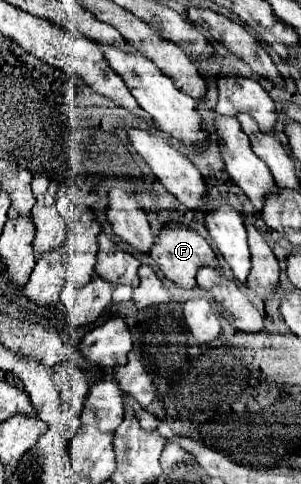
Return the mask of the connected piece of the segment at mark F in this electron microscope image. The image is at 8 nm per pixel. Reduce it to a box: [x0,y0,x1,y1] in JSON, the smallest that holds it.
[151,225,219,289]

